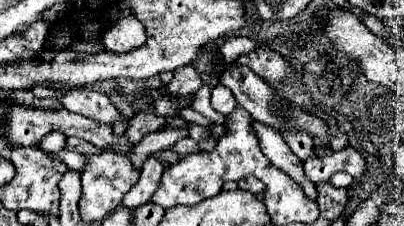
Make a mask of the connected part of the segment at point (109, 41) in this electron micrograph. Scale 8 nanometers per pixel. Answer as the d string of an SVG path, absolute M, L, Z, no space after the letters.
M126 16L124 20L116 20L116 24L104 32L102 44L110 52L128 52L146 42L146 30L136 20L136 16Z

